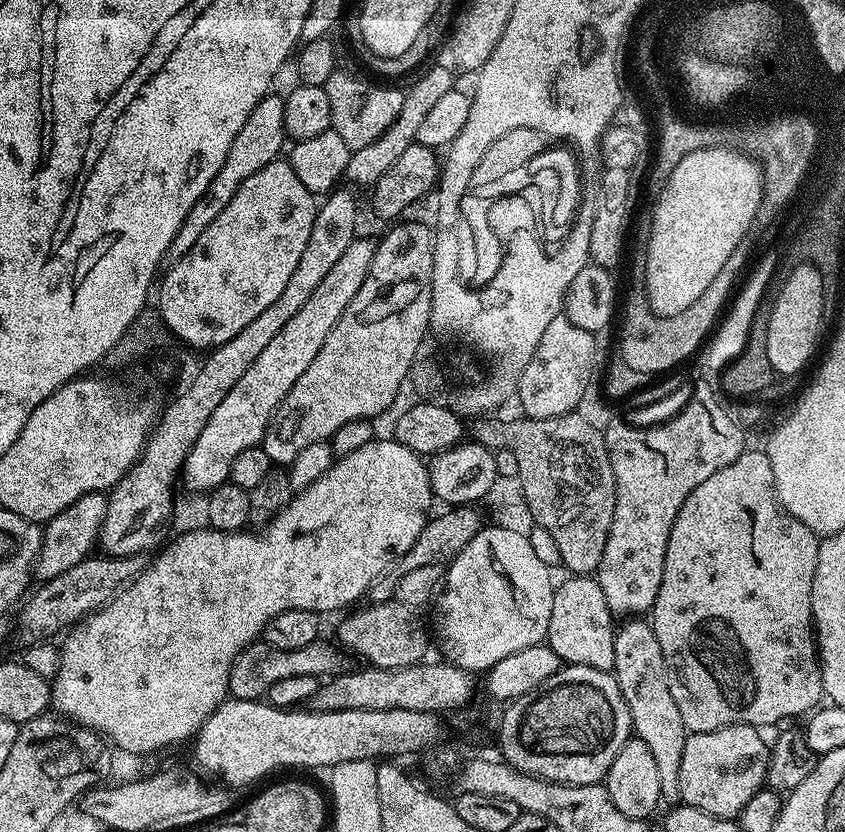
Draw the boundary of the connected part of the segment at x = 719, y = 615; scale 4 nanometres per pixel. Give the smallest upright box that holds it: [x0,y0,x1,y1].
[650,450,824,733]

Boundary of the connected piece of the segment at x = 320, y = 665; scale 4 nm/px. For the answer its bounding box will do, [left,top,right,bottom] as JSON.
[230,638,345,700]

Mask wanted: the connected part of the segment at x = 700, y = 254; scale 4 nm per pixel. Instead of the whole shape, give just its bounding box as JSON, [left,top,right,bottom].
[644,147,764,316]

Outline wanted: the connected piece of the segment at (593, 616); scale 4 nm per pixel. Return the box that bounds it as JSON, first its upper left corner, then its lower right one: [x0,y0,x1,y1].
[546,575,617,670]

